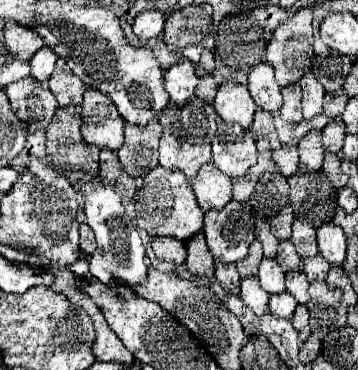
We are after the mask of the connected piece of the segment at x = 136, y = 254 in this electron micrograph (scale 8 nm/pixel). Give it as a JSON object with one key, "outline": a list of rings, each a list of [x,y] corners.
{"outline":[[[79,180],[79,190],[85,196],[85,206],[83,206],[85,222],[95,232],[97,238],[97,250],[89,264],[91,274],[105,284],[125,282],[125,286],[133,288],[147,274],[147,258],[145,258],[145,248],[141,244],[141,236],[125,214],[121,194],[115,188],[97,180],[89,182]]]}

